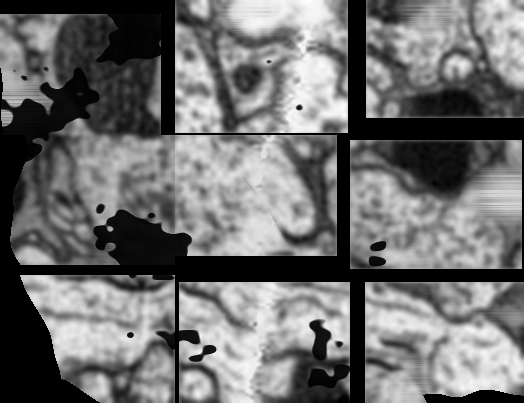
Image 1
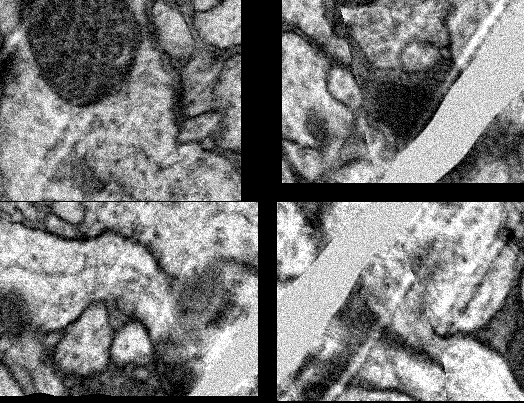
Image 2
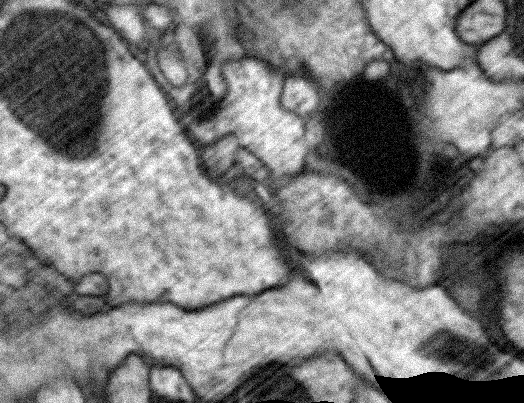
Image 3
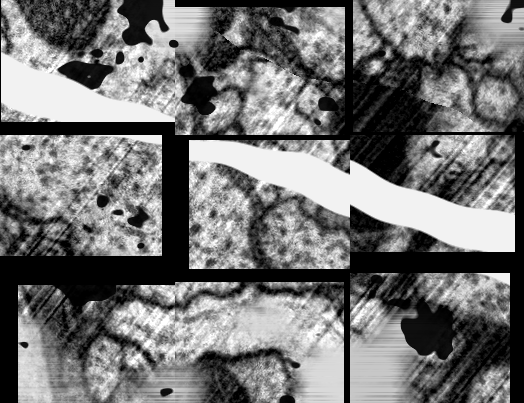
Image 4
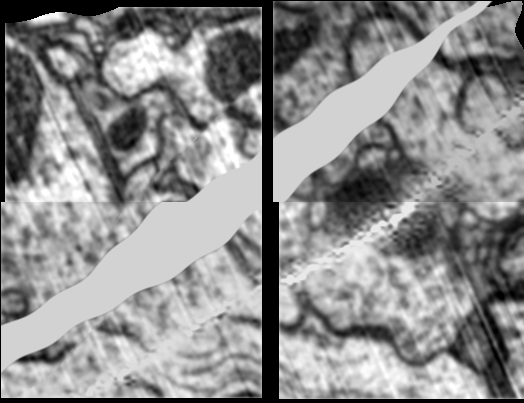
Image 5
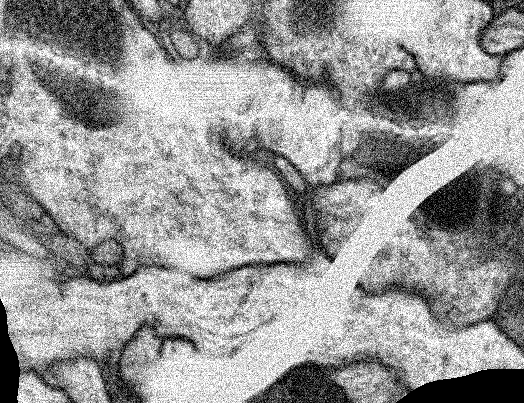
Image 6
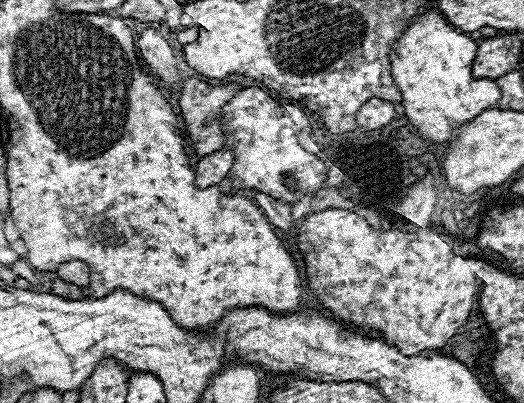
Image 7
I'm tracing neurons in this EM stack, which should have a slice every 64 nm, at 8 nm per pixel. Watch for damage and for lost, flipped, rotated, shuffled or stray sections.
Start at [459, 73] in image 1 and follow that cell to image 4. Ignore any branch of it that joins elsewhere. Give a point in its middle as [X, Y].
[373, 66]

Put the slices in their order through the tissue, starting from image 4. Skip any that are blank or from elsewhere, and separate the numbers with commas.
4, 3, 6, 5, 1, 7, 2

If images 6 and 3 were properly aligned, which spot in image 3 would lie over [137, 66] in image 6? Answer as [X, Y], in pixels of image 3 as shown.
[128, 95]

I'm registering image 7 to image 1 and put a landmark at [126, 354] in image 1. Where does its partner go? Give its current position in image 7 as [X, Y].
[77, 366]

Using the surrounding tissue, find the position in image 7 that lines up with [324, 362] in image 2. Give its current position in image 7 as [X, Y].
[285, 361]

